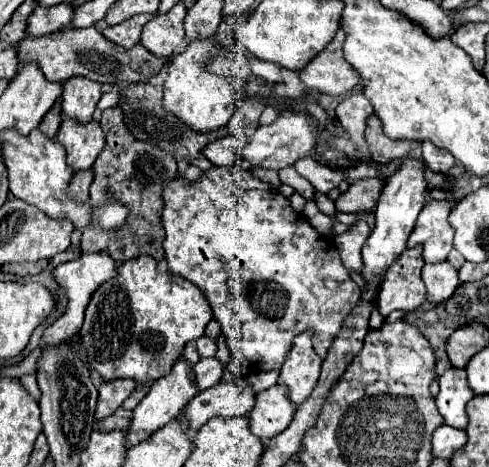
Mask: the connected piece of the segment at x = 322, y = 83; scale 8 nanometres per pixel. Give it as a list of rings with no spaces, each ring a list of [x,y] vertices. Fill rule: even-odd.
[[[337,30],[333,42],[309,62],[299,78],[307,90],[319,90],[329,96],[343,96],[359,84],[357,72],[343,58],[345,32]]]

